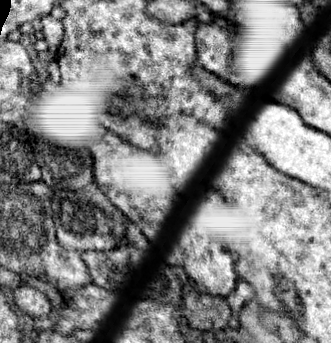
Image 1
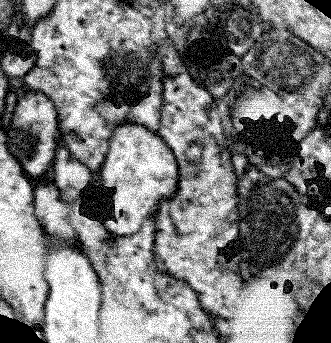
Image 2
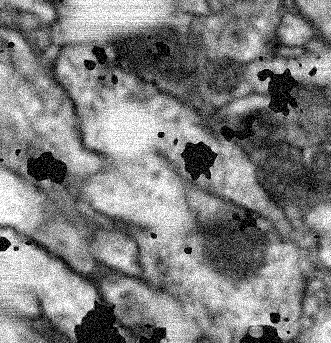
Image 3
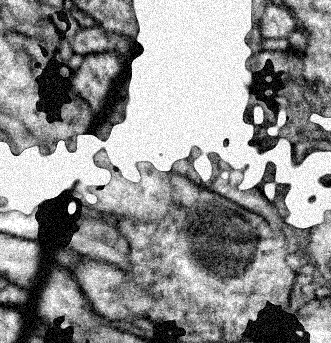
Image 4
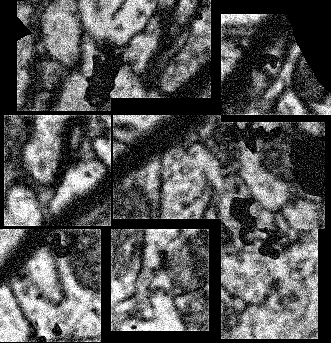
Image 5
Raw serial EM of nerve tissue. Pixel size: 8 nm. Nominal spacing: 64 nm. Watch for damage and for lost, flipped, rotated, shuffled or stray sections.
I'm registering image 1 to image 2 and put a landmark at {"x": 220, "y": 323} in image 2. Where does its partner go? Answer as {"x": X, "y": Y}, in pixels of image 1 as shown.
{"x": 242, "y": 287}

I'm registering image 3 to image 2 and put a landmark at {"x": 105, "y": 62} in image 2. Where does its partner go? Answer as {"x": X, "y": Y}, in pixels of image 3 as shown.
{"x": 240, "y": 271}

